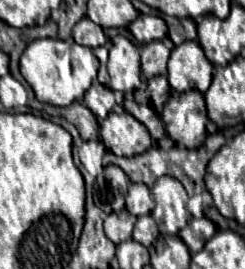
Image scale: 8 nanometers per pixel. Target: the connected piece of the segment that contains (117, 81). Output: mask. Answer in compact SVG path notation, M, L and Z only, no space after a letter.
M125 36L109 40L109 88L121 92L133 92L141 86L141 60L139 48Z

